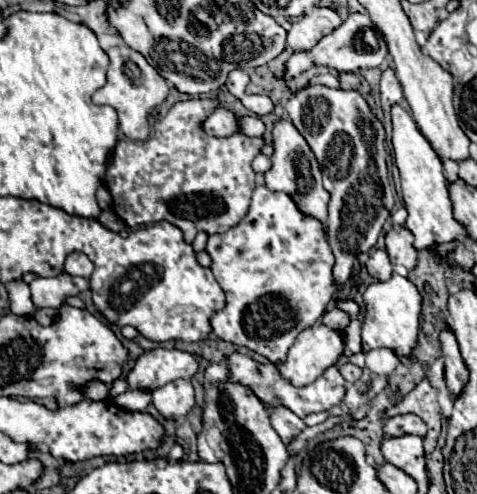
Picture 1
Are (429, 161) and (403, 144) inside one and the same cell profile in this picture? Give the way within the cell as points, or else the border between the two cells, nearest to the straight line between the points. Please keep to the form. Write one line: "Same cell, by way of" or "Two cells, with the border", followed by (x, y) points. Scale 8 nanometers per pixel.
Same cell, by way of (416, 149)

